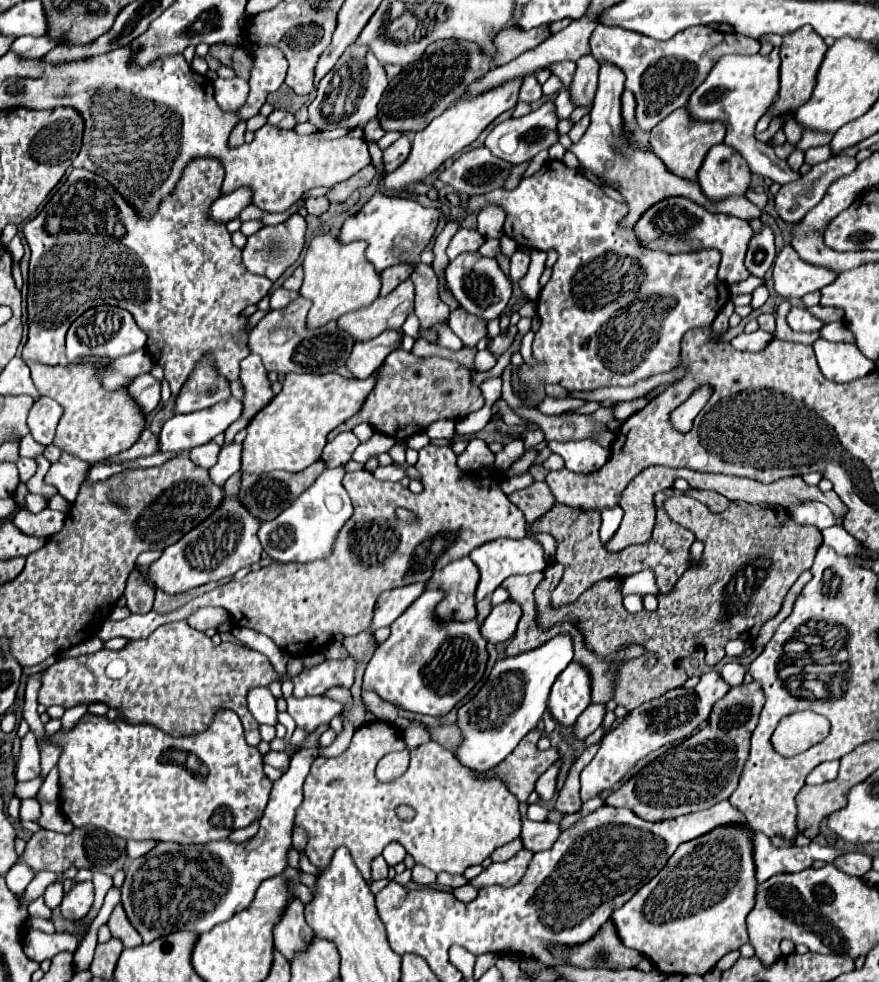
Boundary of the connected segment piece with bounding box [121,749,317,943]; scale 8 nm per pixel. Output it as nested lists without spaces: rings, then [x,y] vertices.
[[[301,749],[291,757],[289,771],[273,783],[273,791],[261,817],[259,833],[243,843],[211,841],[203,845],[179,845],[159,841],[147,855],[131,859],[121,889],[121,905],[129,923],[139,931],[143,943],[187,929],[205,933],[247,909],[261,881],[285,871],[291,849],[293,811],[303,799],[303,779],[309,773],[317,749]]]

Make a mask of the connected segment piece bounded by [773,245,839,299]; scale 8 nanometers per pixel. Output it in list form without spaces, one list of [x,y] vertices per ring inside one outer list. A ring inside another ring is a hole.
[[[785,245],[773,263],[775,291],[783,297],[803,297],[821,291],[837,279],[837,271],[803,261],[791,245]]]

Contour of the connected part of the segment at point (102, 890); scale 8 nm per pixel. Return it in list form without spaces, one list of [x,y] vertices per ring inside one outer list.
[[[98,871],[97,873],[94,873],[92,881],[95,890],[95,899],[90,911],[83,919],[86,925],[90,925],[93,922],[103,904],[105,895],[107,894],[108,890],[113,886],[112,877],[106,876],[105,874],[99,873]]]

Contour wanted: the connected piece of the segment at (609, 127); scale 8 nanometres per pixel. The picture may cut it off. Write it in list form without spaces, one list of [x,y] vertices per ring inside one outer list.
[[[601,61],[599,89],[597,89],[595,103],[591,109],[591,125],[589,125],[587,133],[581,137],[581,141],[569,147],[569,151],[579,159],[579,163],[583,167],[591,169],[595,175],[599,175],[605,181],[619,183],[619,193],[625,197],[625,201],[629,205],[629,215],[621,223],[623,227],[633,227],[639,221],[639,215],[643,215],[643,211],[647,211],[647,207],[659,203],[659,199],[669,199],[669,197],[687,197],[711,213],[727,213],[727,215],[733,215],[733,217],[739,217],[745,221],[759,217],[759,213],[761,213],[759,207],[739,195],[731,197],[731,199],[723,199],[723,203],[711,203],[711,199],[703,199],[703,191],[697,181],[689,181],[689,179],[683,179],[683,177],[677,177],[675,173],[671,173],[665,167],[665,163],[653,155],[653,151],[631,149],[629,159],[623,159],[621,155],[617,155],[613,149],[615,145],[629,147],[629,143],[625,139],[623,119],[621,119],[621,93],[625,89],[623,83],[625,83],[623,71],[619,71],[619,67],[615,67],[613,63]]]

